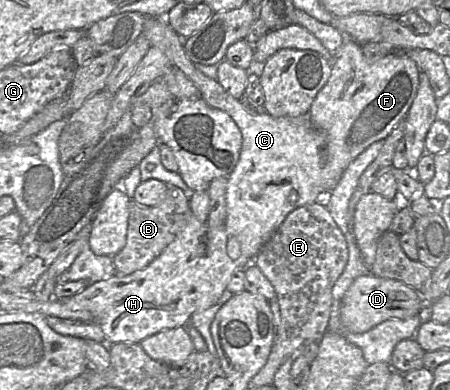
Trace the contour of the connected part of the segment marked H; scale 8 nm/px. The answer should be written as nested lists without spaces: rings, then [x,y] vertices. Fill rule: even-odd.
[[[191,215],[177,237],[147,267],[129,275],[116,274],[107,280],[90,283],[83,291],[67,299],[67,304],[77,304],[90,311],[94,322],[99,324],[106,335],[106,343],[140,343],[149,336],[166,329],[187,327],[194,313],[203,311],[216,304],[236,270],[246,269],[253,263],[242,255],[233,260],[227,252],[228,234],[225,227],[212,228],[206,222]]]

